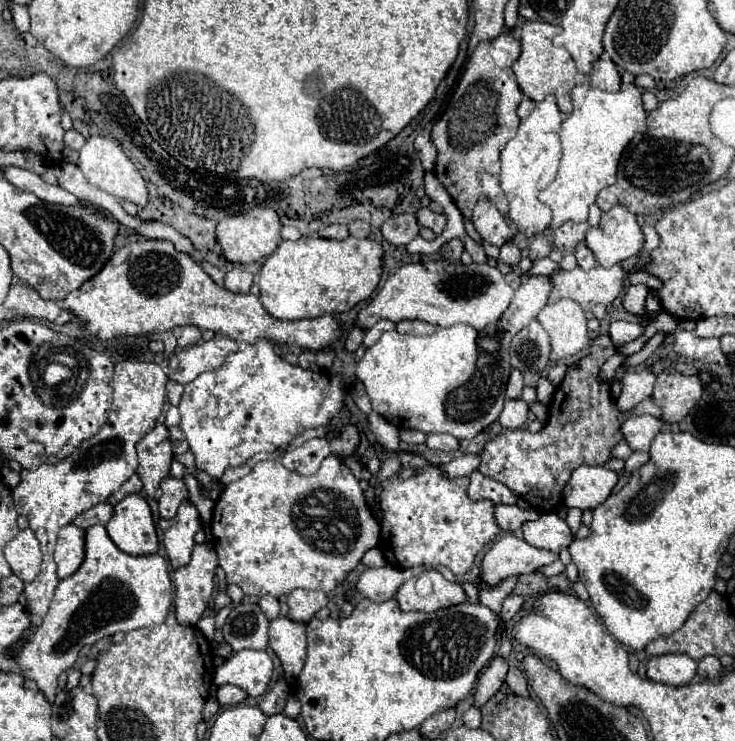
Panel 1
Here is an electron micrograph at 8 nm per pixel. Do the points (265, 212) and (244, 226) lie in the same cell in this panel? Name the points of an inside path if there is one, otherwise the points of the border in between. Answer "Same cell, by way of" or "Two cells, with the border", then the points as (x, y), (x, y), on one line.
Same cell, by way of (249, 216)

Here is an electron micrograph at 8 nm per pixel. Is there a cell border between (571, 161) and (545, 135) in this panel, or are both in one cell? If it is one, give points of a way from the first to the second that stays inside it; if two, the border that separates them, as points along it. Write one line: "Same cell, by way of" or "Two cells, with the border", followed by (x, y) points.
Two cells, with the border (544, 190), (556, 178), (558, 163), (560, 163), (563, 155), (558, 131), (560, 131), (562, 121), (566, 120), (564, 113)

